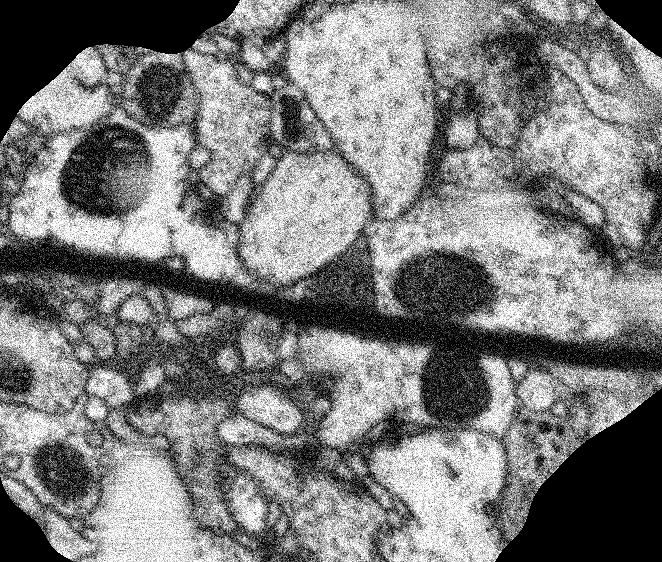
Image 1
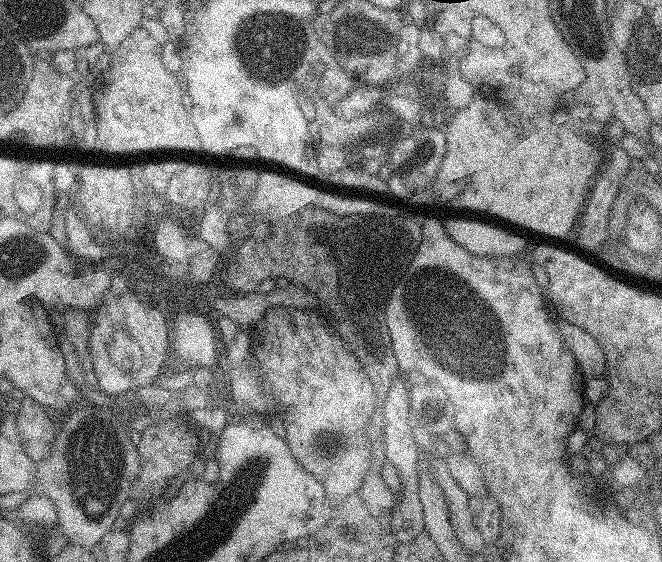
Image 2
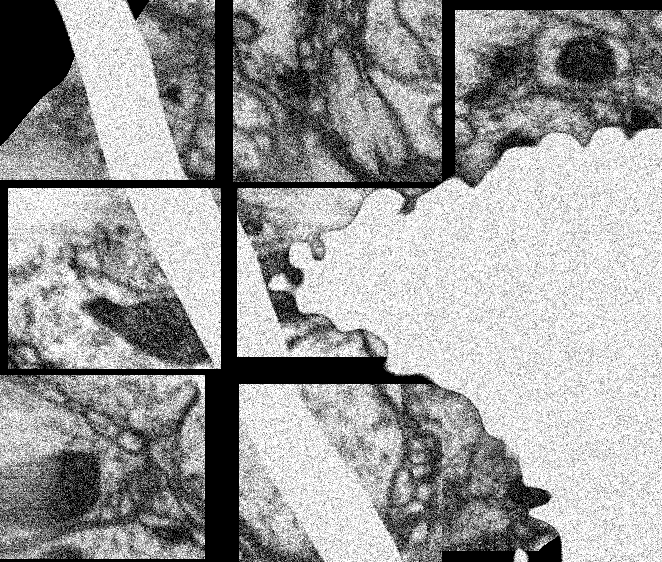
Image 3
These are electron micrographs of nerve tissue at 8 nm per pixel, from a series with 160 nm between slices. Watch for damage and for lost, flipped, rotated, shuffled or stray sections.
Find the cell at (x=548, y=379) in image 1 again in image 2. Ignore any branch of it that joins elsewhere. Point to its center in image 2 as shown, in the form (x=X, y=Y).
(x=379, y=497)

